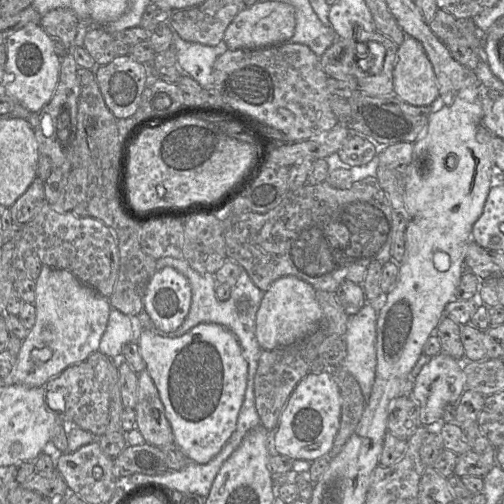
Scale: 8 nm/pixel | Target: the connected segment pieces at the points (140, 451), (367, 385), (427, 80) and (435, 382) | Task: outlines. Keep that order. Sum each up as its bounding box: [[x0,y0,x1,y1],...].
[[113,442,189,491],[343,303,377,404],[393,37,439,106],[411,352,466,427]]

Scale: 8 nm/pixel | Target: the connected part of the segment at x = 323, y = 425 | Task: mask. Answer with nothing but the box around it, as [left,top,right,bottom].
[275,372,341,462]

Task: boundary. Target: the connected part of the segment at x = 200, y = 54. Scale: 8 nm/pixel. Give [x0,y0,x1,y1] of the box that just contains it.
[172,32,228,89]

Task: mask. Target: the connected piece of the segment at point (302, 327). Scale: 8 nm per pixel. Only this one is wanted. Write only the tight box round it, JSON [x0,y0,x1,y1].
[256,276,321,350]

